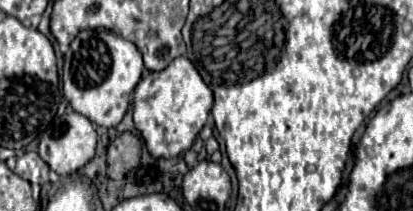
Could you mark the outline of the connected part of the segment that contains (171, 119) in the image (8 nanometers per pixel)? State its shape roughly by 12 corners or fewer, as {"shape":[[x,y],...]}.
{"shape":[[187,57],[135,87],[133,121],[153,157],[177,157],[213,93]]}

